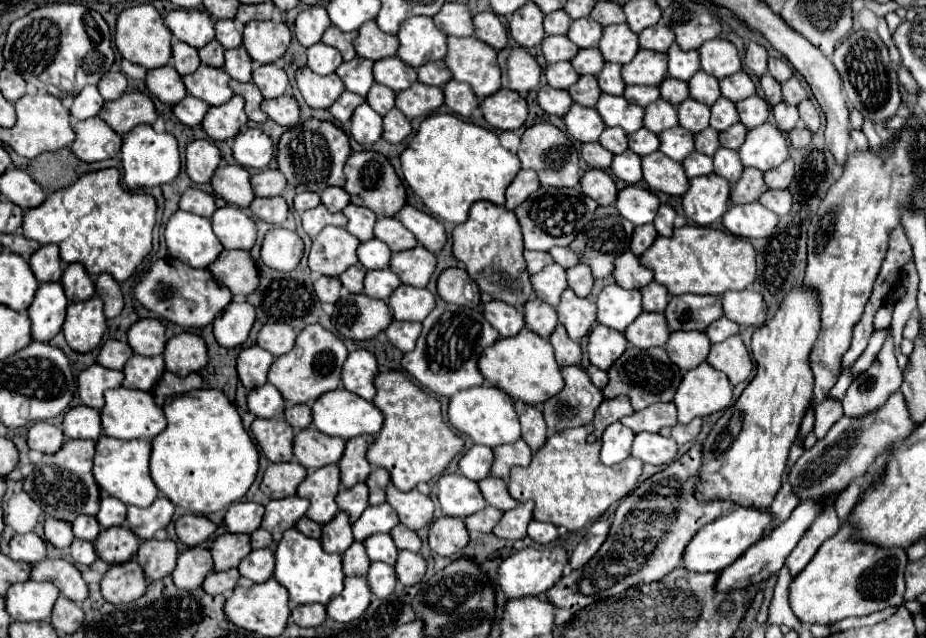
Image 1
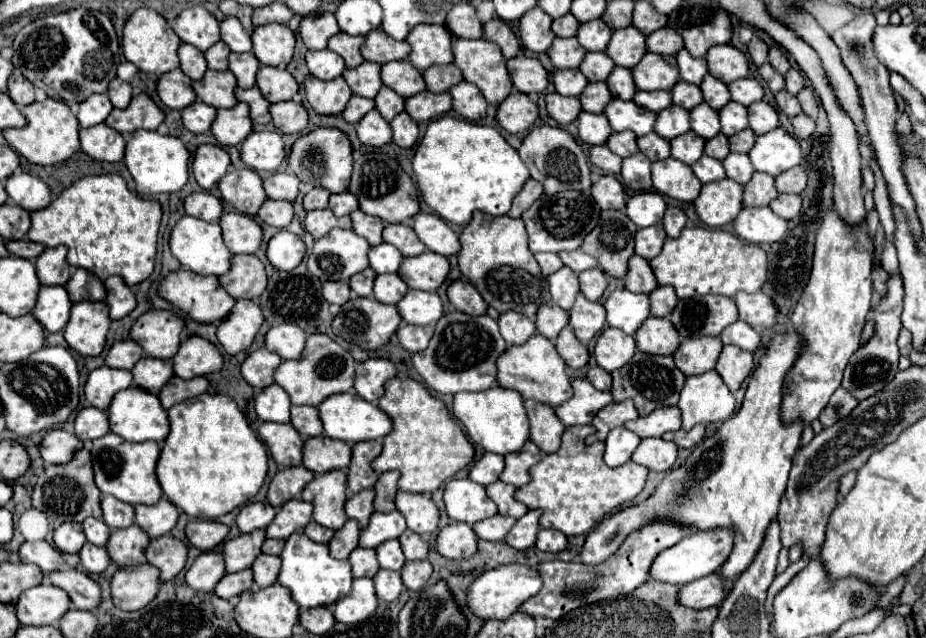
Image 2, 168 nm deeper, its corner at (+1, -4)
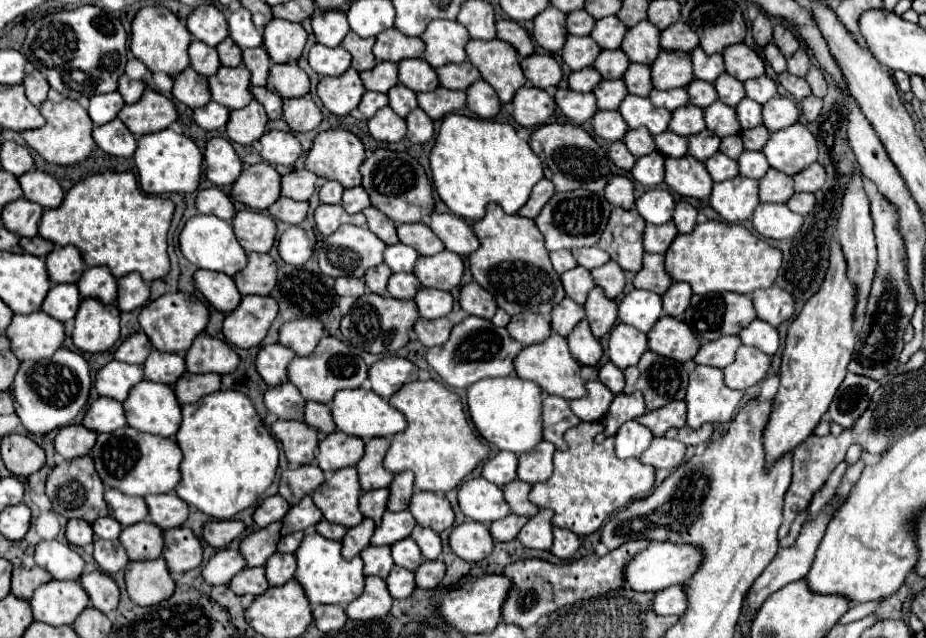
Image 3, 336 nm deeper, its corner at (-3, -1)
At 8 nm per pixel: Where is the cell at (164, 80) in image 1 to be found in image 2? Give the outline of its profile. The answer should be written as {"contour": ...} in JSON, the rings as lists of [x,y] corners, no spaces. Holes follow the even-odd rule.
{"contour":[[[180,69],[168,71],[158,79],[158,95],[164,105],[178,111],[182,111],[186,105],[192,105],[196,101],[192,79],[188,79]]]}

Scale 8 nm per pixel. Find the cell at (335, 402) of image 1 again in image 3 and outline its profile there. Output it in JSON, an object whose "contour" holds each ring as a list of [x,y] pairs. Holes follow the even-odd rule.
{"contour":[[[356,388],[356,390],[340,390],[336,392],[332,404],[332,418],[334,424],[340,432],[344,434],[380,434],[380,436],[394,436],[398,432],[402,432],[406,428],[406,418],[402,412],[398,412],[396,408],[392,408],[388,404],[388,400],[380,398],[378,394],[374,394],[372,390],[364,390],[364,388]]]}

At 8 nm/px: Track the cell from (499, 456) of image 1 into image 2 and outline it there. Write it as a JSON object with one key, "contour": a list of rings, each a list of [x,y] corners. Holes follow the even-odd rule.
{"contour":[[[528,441],[522,447],[522,451],[506,455],[506,469],[500,475],[500,481],[512,483],[516,487],[526,485],[530,481],[530,467],[536,465],[540,459],[542,459],[542,451],[532,441]]]}

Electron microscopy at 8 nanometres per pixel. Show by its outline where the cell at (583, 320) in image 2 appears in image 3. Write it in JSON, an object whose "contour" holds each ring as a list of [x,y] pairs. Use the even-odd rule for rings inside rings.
{"contour":[[[598,286],[590,290],[588,300],[584,304],[584,310],[586,310],[586,320],[590,322],[592,334],[596,338],[602,338],[616,324],[618,306],[616,306],[614,300],[606,298],[604,292]]]}

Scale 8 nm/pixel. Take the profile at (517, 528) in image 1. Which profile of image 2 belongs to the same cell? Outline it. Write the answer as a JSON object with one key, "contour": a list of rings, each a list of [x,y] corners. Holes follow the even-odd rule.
{"contour":[[[540,509],[528,511],[524,517],[516,521],[516,525],[512,527],[512,531],[504,541],[518,551],[526,551],[528,547],[532,547],[536,543],[536,533],[540,531],[540,523],[538,523],[540,515],[542,515]]]}

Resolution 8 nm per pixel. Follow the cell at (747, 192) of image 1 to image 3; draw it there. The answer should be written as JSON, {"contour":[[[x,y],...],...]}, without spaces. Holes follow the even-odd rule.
{"contour":[[[770,168],[766,176],[760,178],[760,202],[786,202],[792,194],[792,176]]]}

